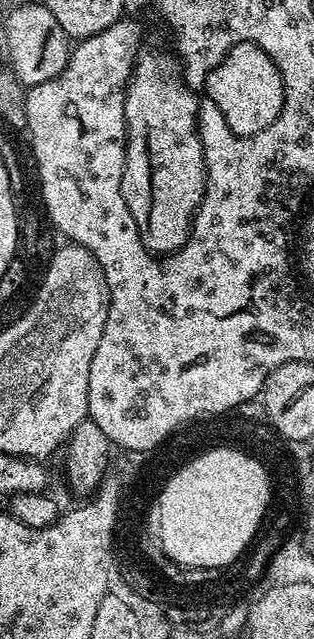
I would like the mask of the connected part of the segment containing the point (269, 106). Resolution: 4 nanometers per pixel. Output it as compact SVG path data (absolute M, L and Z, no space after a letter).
M237 43L207 73L206 97L221 110L222 117L234 133L252 136L264 132L279 117L284 104L283 76L255 43Z

